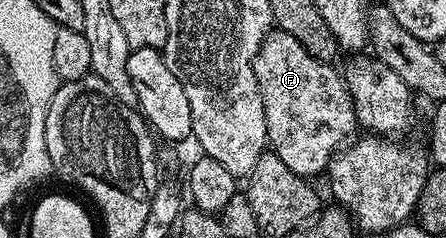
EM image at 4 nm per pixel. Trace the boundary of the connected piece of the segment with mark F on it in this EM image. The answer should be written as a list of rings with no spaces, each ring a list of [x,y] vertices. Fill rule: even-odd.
[[[281,30],[271,31],[262,49],[254,59],[254,73],[258,89],[264,102],[264,118],[266,119],[266,139],[269,147],[278,155],[280,162],[292,170],[292,174],[315,178],[327,171],[330,161],[347,142],[355,139],[359,131],[358,115],[352,102],[352,94],[346,85],[345,75],[334,69],[333,63],[317,60],[292,38],[292,34]]]

